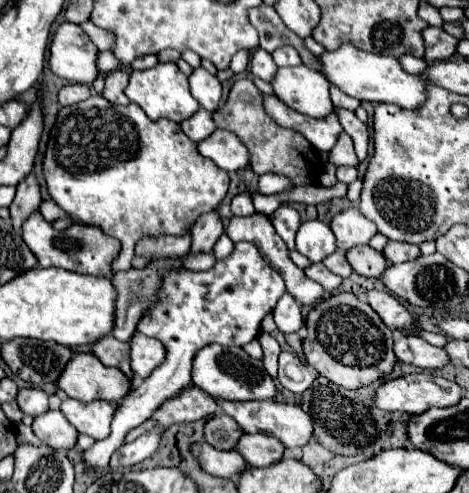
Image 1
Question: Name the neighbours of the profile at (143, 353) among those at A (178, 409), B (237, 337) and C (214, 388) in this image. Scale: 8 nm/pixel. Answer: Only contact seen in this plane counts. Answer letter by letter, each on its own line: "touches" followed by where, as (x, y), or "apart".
A: apart
B: touches (163, 346)
C: apart

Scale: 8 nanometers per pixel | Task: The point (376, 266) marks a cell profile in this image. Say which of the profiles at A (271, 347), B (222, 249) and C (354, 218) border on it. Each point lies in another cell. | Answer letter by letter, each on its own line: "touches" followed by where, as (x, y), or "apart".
A: apart
B: apart
C: touches (356, 245)

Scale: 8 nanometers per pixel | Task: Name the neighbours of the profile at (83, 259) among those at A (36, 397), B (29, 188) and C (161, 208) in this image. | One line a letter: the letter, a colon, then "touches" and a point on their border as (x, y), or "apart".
A: apart
B: touches (26, 218)
C: touches (103, 232)

